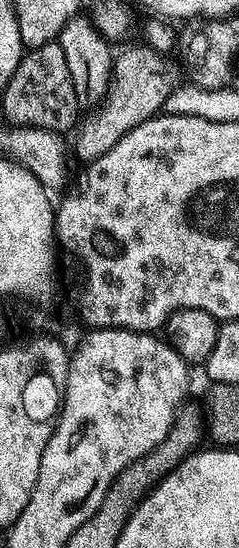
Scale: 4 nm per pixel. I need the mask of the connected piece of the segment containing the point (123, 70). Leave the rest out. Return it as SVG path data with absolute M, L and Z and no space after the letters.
M146 43L134 45L115 56L110 91L104 104L95 112L99 113L95 115L94 121L81 122L77 130L78 142L72 145L73 152L74 149L78 152L83 163L94 161L100 155L112 151L112 147L116 147L116 143L120 143L120 139L124 139L128 131L163 112L168 95L172 95L172 91L178 88L184 77L179 62L175 58L174 62L172 57L165 52L158 52Z

